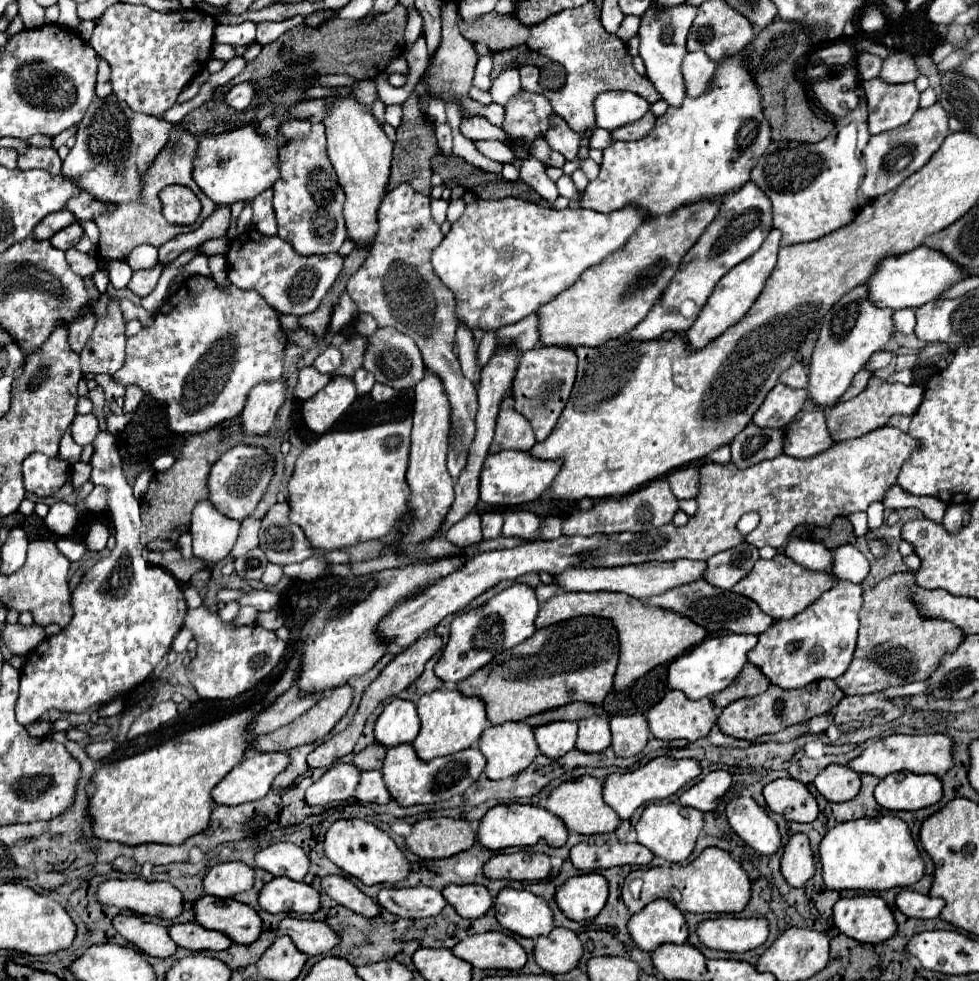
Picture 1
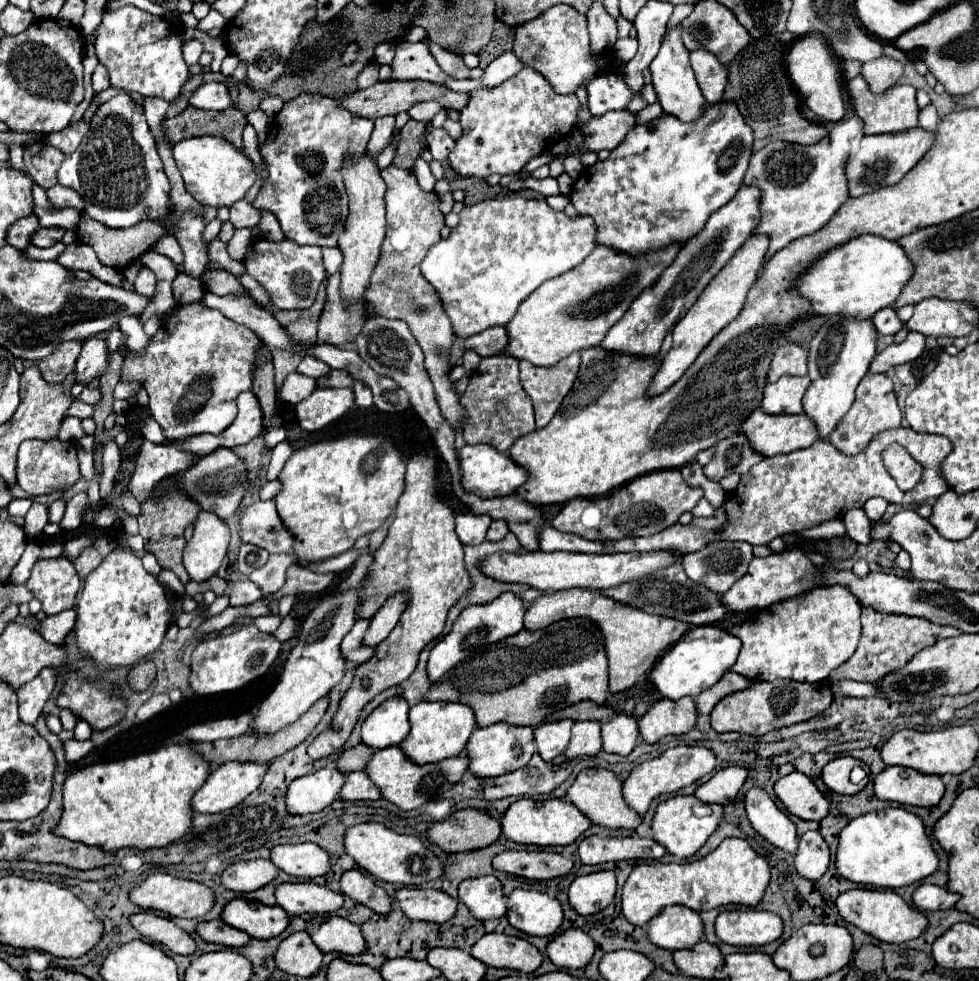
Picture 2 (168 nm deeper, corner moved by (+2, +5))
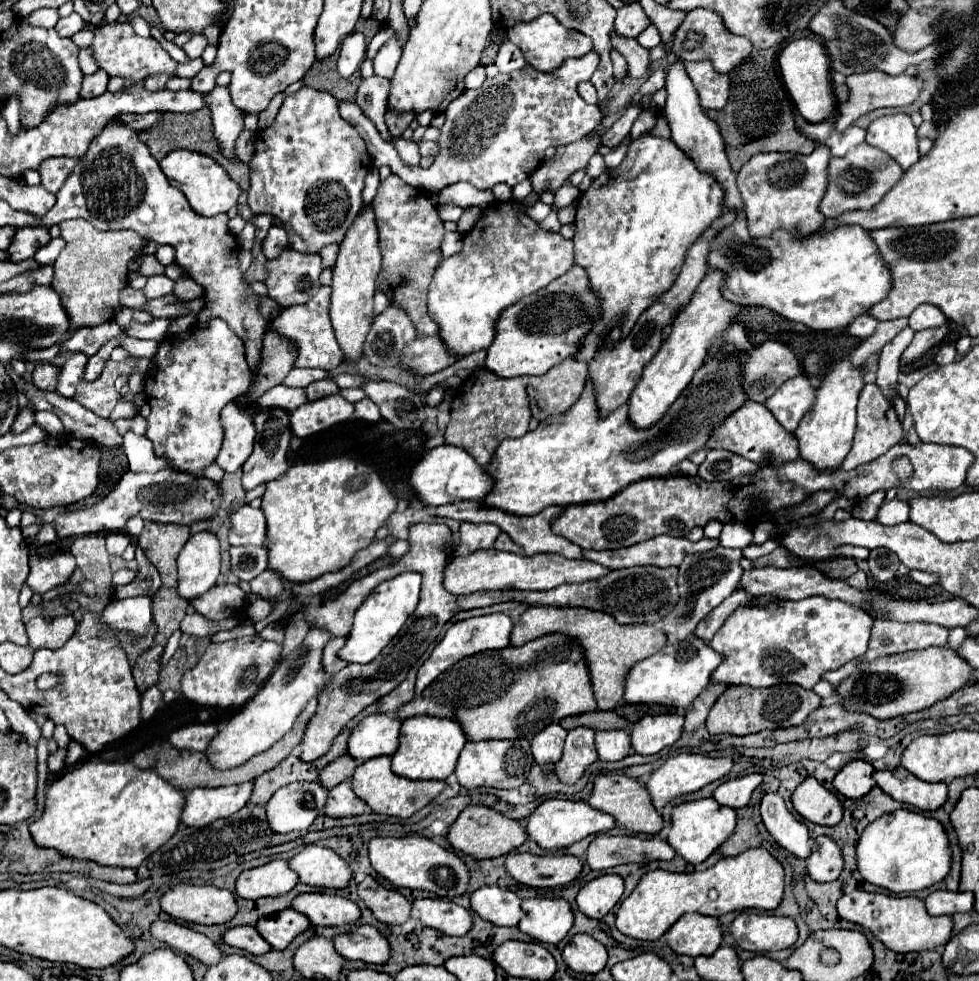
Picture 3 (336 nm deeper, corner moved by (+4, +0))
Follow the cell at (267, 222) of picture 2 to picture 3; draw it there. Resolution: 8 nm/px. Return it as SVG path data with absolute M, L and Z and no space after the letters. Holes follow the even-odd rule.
M273 226L267 234L267 238L263 240L263 254L273 260L277 258L285 248L289 248L289 240L287 240L287 232L281 226Z

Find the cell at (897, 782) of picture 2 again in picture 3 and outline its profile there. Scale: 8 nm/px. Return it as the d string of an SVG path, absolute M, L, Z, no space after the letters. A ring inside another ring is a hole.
M903 768L895 770L879 770L873 774L873 780L881 790L891 794L895 800L903 804L917 806L921 810L937 810L947 800L947 784L943 782L925 782L917 776L909 774Z

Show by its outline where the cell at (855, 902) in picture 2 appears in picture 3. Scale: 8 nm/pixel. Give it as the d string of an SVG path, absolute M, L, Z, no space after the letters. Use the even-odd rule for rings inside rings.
M855 888L843 894L837 900L837 912L843 920L863 926L873 932L889 950L893 952L923 952L923 950L939 950L951 940L953 920L949 916L931 916L925 910L925 902L913 896L895 898L879 892L865 892Z

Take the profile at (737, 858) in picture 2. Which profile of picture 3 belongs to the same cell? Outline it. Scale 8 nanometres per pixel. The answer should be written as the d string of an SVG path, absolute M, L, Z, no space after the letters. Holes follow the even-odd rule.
M751 848L739 856L723 858L715 866L701 870L701 872L687 872L687 874L675 874L665 870L649 870L643 874L637 888L627 896L619 910L617 910L617 930L629 938L637 940L659 940L671 926L677 922L685 912L699 912L705 916L721 916L727 912L741 912L749 908L759 910L775 910L783 900L783 888L785 888L785 870L777 858L773 858L765 848Z

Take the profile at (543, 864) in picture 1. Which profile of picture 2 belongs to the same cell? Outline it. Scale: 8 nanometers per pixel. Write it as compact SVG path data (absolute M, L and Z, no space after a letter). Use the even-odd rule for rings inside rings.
M503 851L493 859L493 869L537 881L567 875L571 867L571 859L549 851Z

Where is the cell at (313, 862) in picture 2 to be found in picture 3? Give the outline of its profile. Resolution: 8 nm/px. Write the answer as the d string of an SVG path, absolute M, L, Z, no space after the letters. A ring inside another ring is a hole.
M317 844L305 846L289 860L289 866L299 874L299 880L319 888L347 888L351 882L349 864L331 848Z

